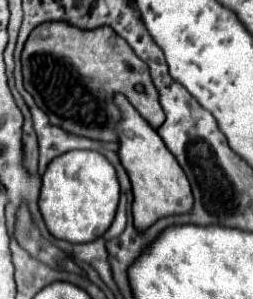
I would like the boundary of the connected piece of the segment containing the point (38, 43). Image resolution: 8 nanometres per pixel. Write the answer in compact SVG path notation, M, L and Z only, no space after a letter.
M68 22L40 24L24 44L22 76L24 88L34 96L38 108L48 114L50 124L84 138L116 142L114 126L120 120L120 110L114 104L116 92L122 92L150 126L158 128L164 122L146 62L110 26L82 30Z

